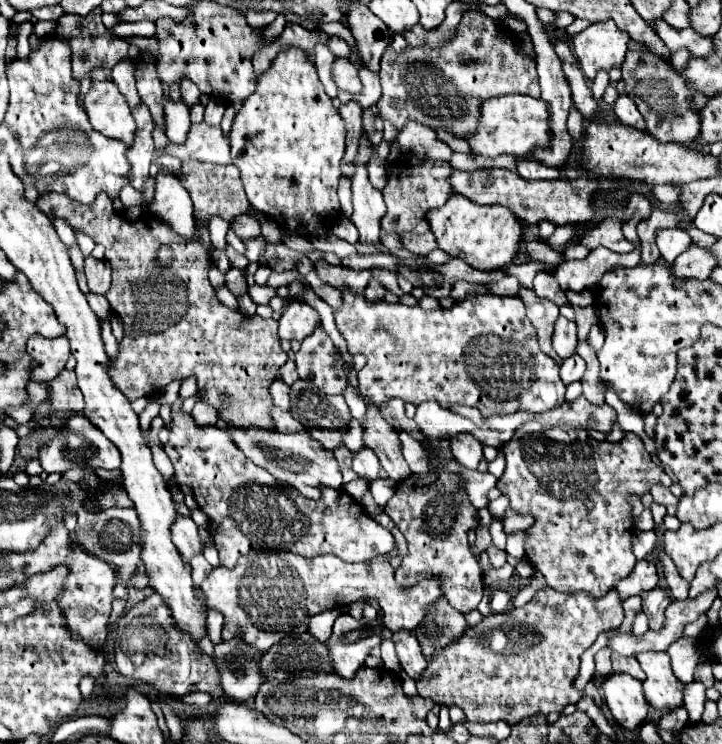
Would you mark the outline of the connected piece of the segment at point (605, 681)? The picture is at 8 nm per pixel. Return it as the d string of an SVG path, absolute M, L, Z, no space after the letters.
M611 674L599 680L599 688L603 692L605 704L609 706L613 718L623 728L637 728L643 724L647 716L647 700L643 696L641 680L629 676L629 674Z

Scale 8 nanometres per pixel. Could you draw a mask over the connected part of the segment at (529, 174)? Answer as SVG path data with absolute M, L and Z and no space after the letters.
M521 158L517 164L517 174L525 180L557 180L559 170L557 168L547 168L547 164L539 164L539 160Z

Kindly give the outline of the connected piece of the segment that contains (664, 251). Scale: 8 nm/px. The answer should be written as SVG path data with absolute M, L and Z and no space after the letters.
M682 228L657 230L656 244L660 254L669 264L691 244L688 233Z

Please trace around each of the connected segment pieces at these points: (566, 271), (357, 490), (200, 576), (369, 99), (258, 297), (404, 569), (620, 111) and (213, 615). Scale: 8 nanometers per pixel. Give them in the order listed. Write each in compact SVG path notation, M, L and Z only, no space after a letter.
M635 215L628 223L622 226L622 233L627 240L634 245L633 252L617 254L607 248L597 248L589 252L583 260L567 260L559 264L555 270L555 278L563 290L587 290L595 286L605 272L609 272L613 266L635 266L641 260L641 248L636 231L639 216Z
M357 478L357 480L349 482L349 484L345 484L345 486L343 486L343 490L345 490L349 496L353 496L355 500L361 500L361 498L363 498L363 494L369 490L369 482L367 482L367 480L363 480L363 478Z
M198 554L191 559L192 579L195 585L200 585L213 567L207 562L202 554Z
M361 64L359 68L359 77L363 88L359 94L347 96L339 91L339 103L344 104L353 99L359 102L359 105L365 109L375 105L382 94L380 78L378 74L371 72L366 66Z
M251 284L247 294L255 304L269 304L273 296L277 296L277 288L269 284Z
M427 438L423 442L429 446L425 448L429 472L401 480L393 498L385 506L385 514L391 516L409 544L409 554L395 570L395 580L401 586L411 588L417 582L435 578L441 582L441 596L461 614L469 614L483 598L483 570L479 568L479 562L471 554L467 542L467 532L479 526L479 510L469 502L463 480L459 480L461 476L443 468L443 464L455 460L451 452L451 438Z
M621 94L615 102L615 114L617 118L625 124L625 126L631 126L631 128L637 128L637 130L645 130L645 122L643 122L643 116L639 114L639 110L635 108L633 100L627 96L627 94Z
M209 609L206 616L207 633L211 642L216 645L222 641L221 630L223 628L224 616L215 610Z

